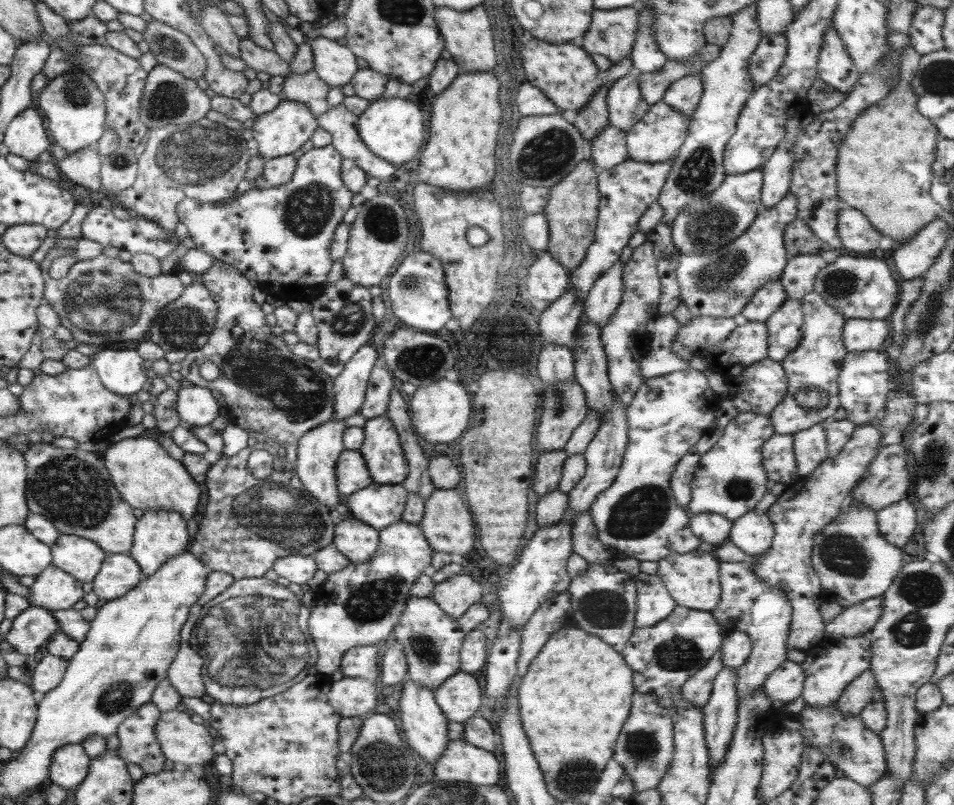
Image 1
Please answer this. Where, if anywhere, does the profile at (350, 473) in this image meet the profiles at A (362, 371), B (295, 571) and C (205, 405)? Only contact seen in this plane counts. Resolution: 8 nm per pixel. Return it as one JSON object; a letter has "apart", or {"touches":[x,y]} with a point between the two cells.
{"A":"apart","B":"apart","C":"apart"}

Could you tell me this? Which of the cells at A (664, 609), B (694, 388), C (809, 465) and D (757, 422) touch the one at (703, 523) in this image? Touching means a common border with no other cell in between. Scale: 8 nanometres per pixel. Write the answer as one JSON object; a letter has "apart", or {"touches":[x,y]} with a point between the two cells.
{"A":"apart","B":{"touches":[690,529]},"C":"apart","D":{"touches":[712,513]}}

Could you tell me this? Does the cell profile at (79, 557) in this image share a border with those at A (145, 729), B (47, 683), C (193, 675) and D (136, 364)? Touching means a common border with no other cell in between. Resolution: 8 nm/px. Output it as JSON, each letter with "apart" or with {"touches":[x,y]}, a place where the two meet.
{"A":"apart","B":"apart","C":"apart","D":"apart"}

